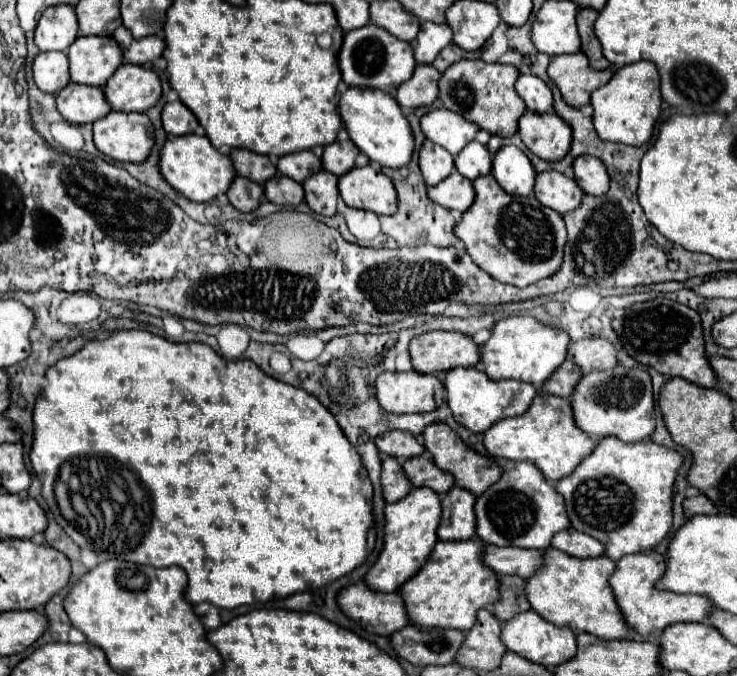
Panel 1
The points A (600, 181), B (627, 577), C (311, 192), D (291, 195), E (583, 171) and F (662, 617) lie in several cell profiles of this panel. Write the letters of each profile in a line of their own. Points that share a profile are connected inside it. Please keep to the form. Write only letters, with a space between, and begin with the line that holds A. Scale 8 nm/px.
A E
B F
C
D

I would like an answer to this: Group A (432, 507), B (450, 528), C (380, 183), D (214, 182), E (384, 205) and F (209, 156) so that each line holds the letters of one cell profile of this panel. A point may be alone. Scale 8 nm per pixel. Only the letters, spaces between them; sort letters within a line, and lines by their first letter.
A
B
C E
D F

